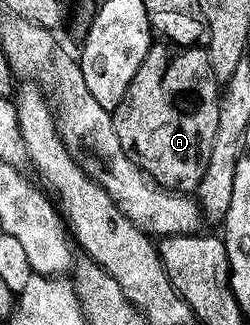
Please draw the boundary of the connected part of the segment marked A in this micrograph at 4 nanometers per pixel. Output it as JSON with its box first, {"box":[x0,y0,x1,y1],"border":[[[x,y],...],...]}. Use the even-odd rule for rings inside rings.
{"box":[112,44,220,191],"border":[[[177,44],[151,45],[144,56],[124,100],[112,112],[114,130],[119,137],[120,147],[152,183],[157,183],[169,191],[197,191],[208,164],[212,150],[213,137],[216,135],[217,121],[220,118],[220,84],[215,81],[210,57],[201,45],[179,46]]]}

